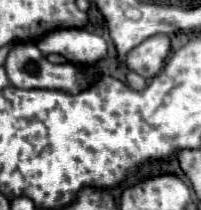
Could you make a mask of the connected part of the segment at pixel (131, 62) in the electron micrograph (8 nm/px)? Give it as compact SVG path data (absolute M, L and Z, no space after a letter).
M152 36L144 40L140 46L132 48L126 56L126 68L140 74L142 78L154 78L164 66L164 58L170 52L168 36Z

